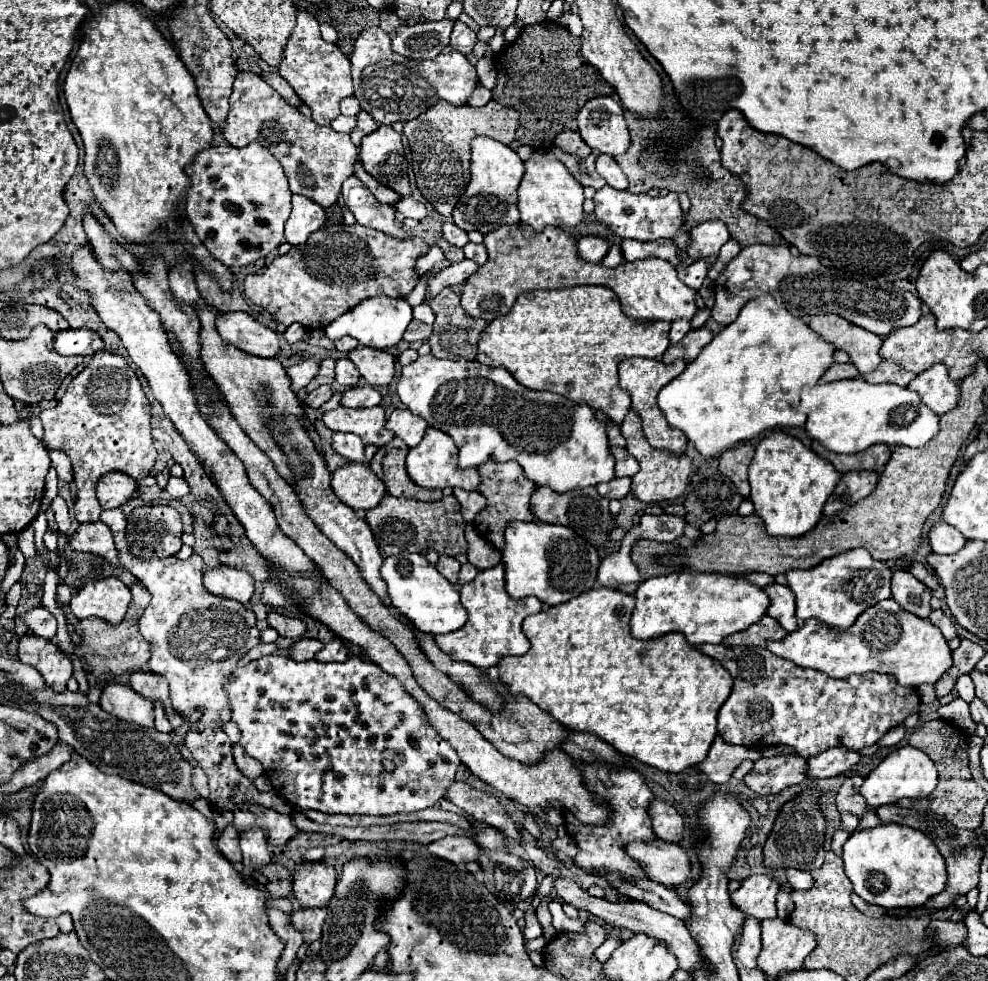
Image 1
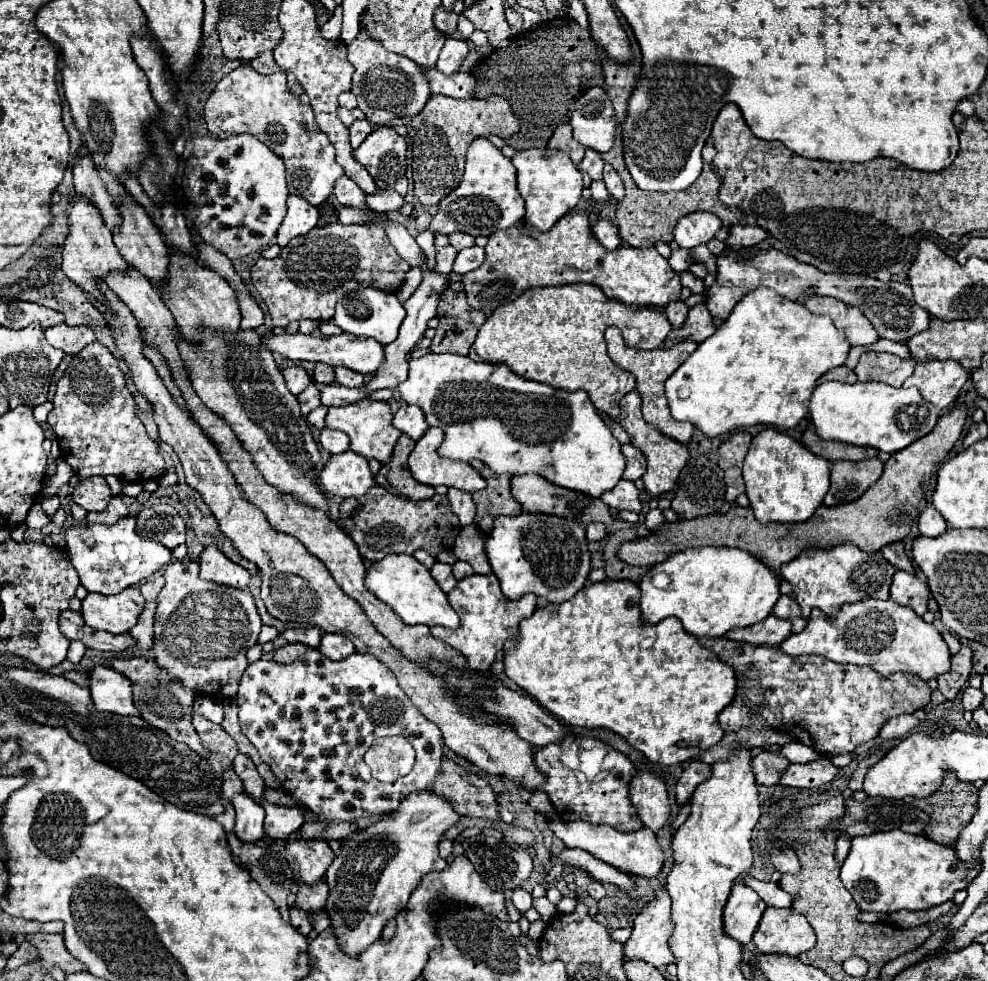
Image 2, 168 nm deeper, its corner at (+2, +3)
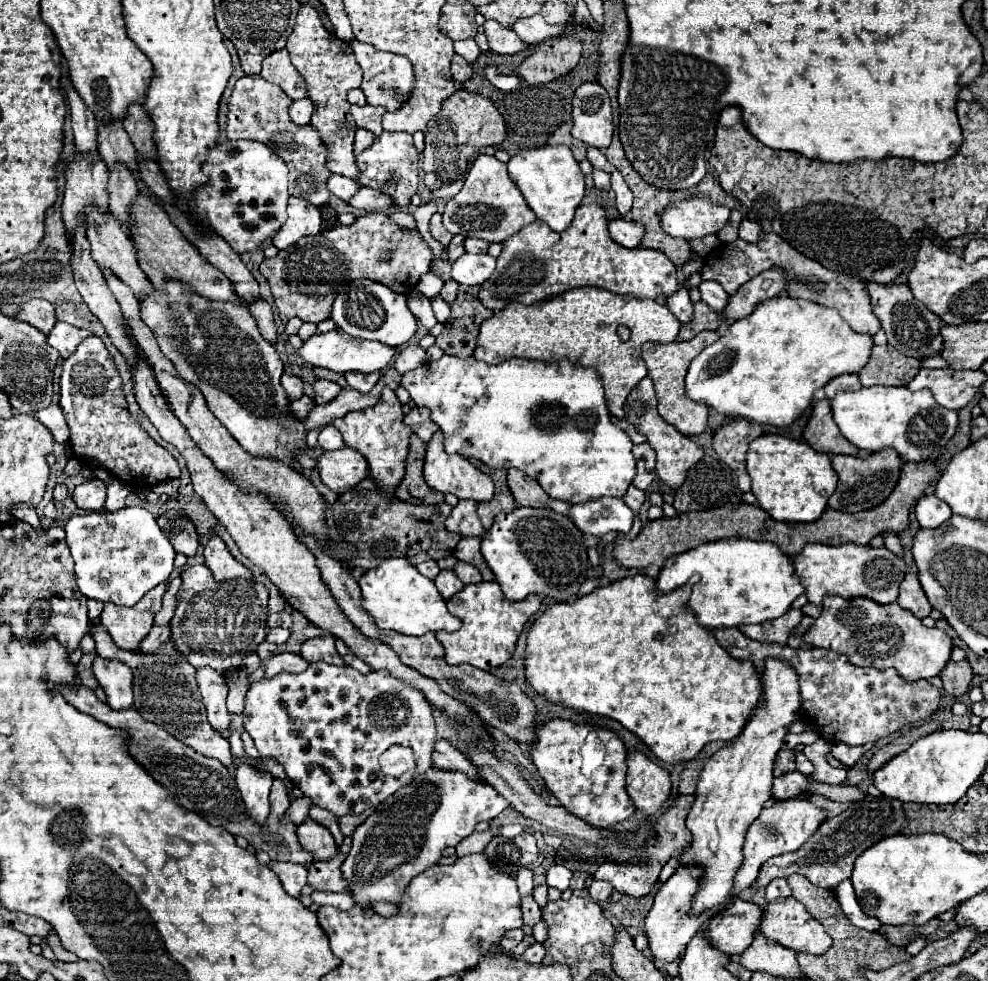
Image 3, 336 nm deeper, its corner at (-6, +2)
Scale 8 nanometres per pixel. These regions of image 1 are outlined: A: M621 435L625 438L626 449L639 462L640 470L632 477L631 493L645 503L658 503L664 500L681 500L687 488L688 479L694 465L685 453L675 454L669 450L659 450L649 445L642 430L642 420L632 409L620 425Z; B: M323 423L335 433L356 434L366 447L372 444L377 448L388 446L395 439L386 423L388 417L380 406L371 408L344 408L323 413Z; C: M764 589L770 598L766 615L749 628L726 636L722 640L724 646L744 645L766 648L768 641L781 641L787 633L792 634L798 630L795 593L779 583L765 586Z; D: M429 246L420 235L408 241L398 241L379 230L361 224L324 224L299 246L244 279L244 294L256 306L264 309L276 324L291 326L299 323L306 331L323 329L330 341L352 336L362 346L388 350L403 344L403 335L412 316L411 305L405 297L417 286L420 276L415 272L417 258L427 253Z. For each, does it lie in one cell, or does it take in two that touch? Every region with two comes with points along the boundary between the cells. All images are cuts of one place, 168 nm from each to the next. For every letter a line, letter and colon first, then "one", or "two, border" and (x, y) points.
A: one
B: one
C: two, border (766, 615), (770, 615), (787, 632)
D: two, border (404, 299), (383, 294), (365, 297), (333, 319), (323, 329)

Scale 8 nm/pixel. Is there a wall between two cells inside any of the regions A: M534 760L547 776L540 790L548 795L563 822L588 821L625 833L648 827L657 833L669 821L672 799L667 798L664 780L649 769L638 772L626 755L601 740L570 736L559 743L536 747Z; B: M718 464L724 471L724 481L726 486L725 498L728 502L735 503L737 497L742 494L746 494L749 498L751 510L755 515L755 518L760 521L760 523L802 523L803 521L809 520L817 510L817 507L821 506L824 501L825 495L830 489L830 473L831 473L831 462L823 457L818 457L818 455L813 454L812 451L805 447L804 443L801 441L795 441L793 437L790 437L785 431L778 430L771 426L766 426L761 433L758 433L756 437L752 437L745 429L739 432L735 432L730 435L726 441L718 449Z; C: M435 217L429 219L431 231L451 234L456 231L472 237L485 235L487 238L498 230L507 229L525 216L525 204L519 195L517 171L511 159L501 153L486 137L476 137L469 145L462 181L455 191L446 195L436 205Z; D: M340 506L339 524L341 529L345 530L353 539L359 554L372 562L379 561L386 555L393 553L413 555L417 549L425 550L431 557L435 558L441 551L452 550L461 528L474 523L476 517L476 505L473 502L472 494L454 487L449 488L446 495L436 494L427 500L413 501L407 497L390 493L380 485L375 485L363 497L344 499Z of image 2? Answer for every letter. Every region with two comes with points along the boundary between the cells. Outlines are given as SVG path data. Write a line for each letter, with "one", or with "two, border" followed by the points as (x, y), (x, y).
A: two, border (637, 771), (630, 781), (629, 798), (644, 826)
B: two, border (752, 437), (741, 468), (746, 493)
C: one
D: two, border (446, 494), (449, 508), (462, 526)

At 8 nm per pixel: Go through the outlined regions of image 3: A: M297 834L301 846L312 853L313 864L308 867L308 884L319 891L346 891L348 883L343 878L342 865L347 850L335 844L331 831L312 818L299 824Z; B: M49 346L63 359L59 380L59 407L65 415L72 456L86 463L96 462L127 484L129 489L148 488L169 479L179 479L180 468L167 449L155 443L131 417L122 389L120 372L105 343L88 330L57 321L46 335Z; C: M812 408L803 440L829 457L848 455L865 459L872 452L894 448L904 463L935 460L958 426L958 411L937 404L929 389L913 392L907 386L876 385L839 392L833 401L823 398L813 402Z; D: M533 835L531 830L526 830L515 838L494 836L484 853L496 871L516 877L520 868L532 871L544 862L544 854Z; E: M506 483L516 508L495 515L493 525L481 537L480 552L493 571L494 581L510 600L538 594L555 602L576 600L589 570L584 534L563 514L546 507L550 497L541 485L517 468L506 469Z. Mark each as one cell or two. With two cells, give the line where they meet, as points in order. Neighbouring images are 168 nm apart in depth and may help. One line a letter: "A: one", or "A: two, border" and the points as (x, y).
A: two, border (338, 847), (335, 854), (330, 858), (314, 861)
B: two, border (91, 335), (85, 337), (63, 359)
C: two, border (830, 401), (832, 419), (840, 433), (854, 445), (871, 452)
D: one
E: two, border (516, 507), (518, 505), (545, 507)

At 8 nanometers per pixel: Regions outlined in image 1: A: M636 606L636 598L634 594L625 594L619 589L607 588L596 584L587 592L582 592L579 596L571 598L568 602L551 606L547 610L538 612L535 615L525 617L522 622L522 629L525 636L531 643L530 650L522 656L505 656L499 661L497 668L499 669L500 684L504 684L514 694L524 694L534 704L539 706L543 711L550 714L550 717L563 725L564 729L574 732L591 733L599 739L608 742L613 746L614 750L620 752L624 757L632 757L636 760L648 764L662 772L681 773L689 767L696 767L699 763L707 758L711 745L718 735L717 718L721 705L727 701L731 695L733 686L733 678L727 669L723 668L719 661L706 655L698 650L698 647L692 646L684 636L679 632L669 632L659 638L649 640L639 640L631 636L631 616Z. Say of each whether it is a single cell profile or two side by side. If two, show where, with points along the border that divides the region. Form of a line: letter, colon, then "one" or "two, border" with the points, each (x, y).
A: one

